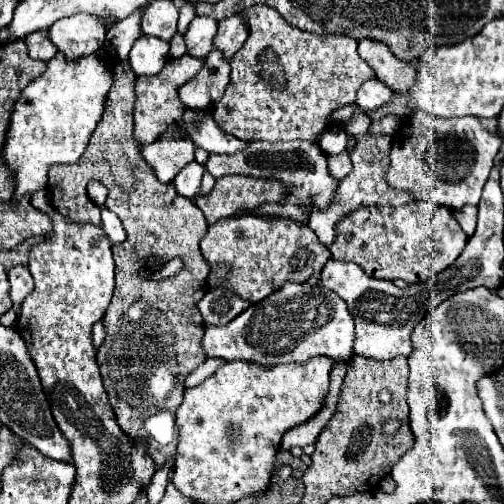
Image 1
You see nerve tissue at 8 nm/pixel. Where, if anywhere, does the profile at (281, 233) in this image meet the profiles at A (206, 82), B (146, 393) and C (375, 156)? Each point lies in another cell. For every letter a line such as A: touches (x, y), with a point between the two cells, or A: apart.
A: apart
B: touches (200, 247)
C: touches (315, 234)

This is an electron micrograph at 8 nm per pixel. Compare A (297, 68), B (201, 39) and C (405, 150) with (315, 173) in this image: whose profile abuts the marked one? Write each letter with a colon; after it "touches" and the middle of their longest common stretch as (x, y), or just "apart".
A: touches (285, 140)
B: apart
C: apart

